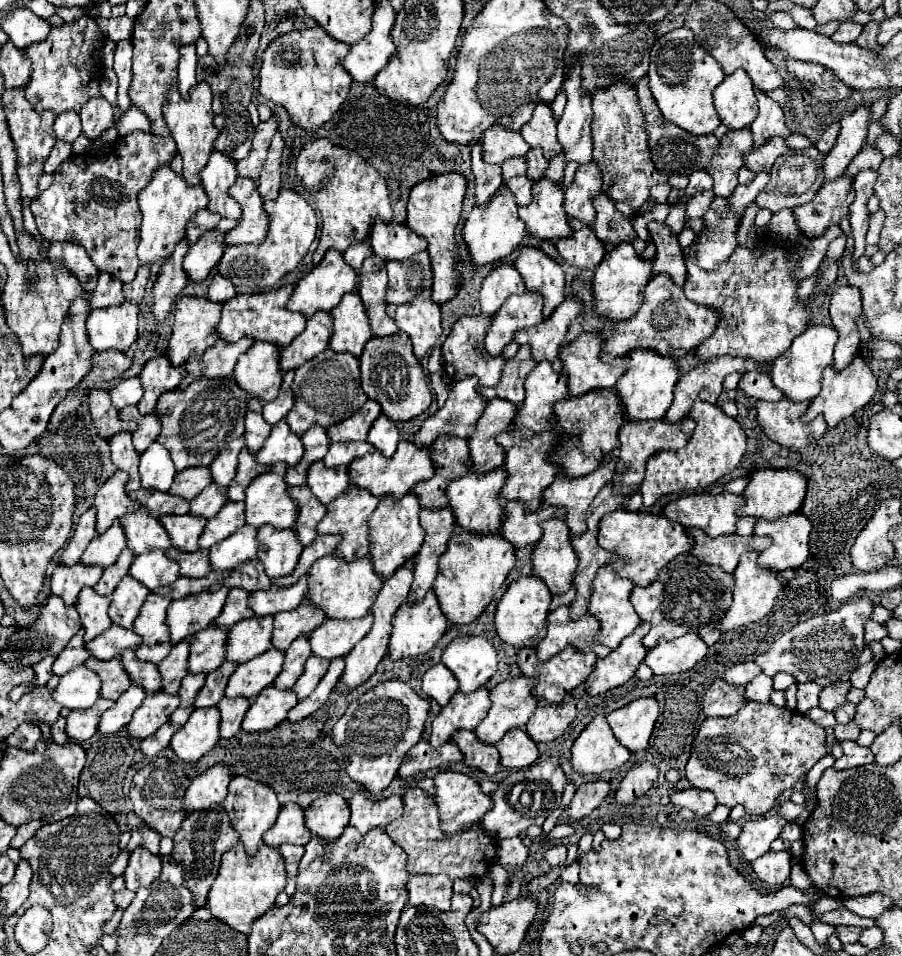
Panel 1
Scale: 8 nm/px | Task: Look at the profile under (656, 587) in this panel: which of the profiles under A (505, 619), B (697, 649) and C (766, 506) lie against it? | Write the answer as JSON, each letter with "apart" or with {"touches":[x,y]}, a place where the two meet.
{"A":"apart","B":{"touches":[671,639]},"C":"apart"}

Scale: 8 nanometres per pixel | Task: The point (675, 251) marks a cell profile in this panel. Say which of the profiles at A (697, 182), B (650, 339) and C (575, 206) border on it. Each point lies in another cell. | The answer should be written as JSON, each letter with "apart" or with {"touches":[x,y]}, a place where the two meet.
{"A":"apart","B":{"touches":[669,276]},"C":"apart"}

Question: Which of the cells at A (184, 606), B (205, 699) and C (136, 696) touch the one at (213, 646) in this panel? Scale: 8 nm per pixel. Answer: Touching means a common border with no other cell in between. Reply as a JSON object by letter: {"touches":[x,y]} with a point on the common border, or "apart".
{"A":{"touches":[204,627]},"B":{"touches":[217,667]},"C":"apart"}

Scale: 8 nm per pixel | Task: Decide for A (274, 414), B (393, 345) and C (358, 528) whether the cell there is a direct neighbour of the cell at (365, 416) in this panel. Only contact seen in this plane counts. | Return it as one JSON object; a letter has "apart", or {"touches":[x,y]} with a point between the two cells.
{"A":"apart","B":{"touches":[377,403]},"C":"apart"}

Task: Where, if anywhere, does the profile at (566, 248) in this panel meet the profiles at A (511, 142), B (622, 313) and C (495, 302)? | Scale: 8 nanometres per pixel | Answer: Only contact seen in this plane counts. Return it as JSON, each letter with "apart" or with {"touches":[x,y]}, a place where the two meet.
{"A":"apart","B":{"touches":[600,261]},"C":"apart"}

